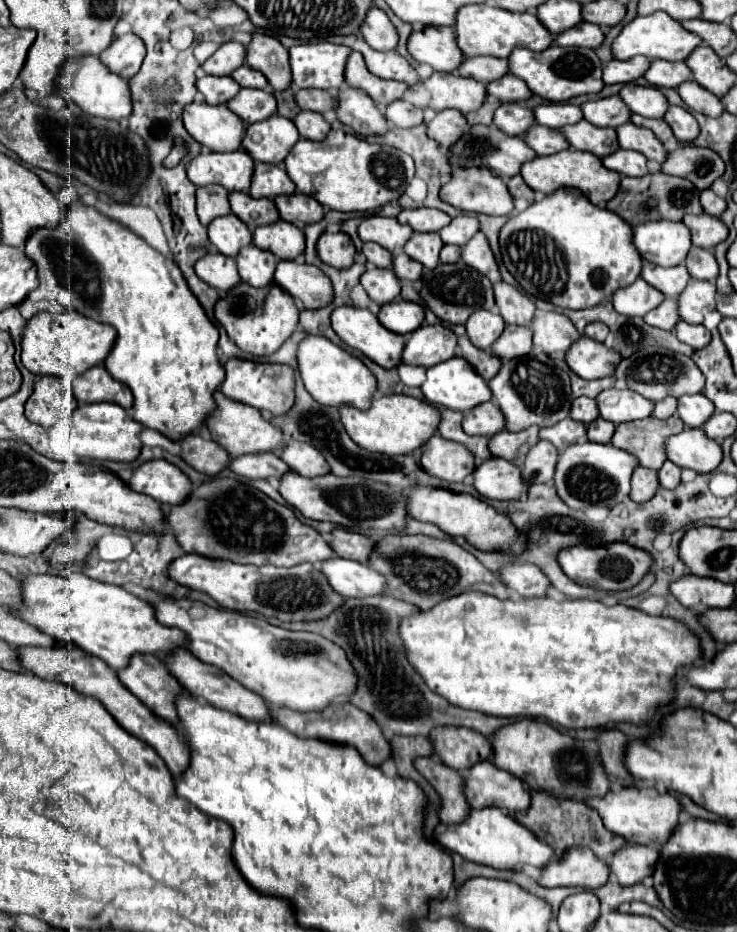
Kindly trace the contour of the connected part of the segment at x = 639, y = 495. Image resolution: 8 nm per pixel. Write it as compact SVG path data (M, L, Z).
M637 467L633 473L633 481L631 481L631 499L635 503L645 503L645 501L653 499L657 489L659 489L657 471Z

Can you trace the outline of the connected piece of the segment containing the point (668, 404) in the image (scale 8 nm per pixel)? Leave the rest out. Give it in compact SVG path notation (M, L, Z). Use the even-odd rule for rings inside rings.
M665 397L663 401L655 403L655 411L653 415L659 419L669 419L671 415L677 413L677 399L675 397Z

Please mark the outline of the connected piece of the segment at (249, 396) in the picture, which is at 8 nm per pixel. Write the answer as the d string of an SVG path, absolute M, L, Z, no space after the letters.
M229 359L225 363L227 379L221 385L221 393L233 401L247 403L259 411L269 411L273 417L285 415L295 403L295 371L291 365L281 363L253 363L245 359Z

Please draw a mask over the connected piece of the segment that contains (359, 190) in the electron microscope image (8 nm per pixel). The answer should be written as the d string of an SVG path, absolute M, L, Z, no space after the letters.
M329 131L323 141L299 139L293 153L285 159L285 171L299 193L317 199L325 209L369 211L399 199L415 175L413 159L395 147L373 145L351 133Z

